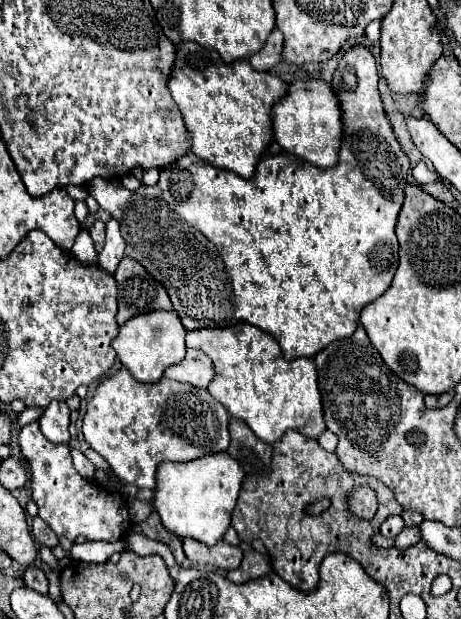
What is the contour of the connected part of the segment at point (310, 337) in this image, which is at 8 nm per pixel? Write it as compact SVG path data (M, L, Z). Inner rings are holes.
M353 47L349 49L343 59L339 61L339 67L333 73L333 81L331 81L331 89L339 99L339 107L341 107L341 121L343 121L343 137L341 137L341 149L339 149L339 161L337 165L329 167L329 169L319 169L307 161L299 161L297 157L289 155L289 153L265 153L253 173L251 179L243 179L233 171L227 169L219 169L213 167L209 163L205 163L203 159L197 159L197 155L187 153L183 157L179 157L175 163L163 167L159 171L159 181L153 187L141 185L137 191L127 191L123 185L115 185L115 183L107 183L105 179L93 179L87 185L87 191L93 199L97 199L97 203L101 205L101 209L105 209L107 213L111 213L115 219L119 219L121 223L121 235L127 243L125 255L139 261L149 275L153 275L169 293L173 309L177 311L181 323L185 329L203 329L203 327L227 327L233 325L235 321L245 321L251 323L267 333L271 333L283 351L283 357L287 361L293 361L297 357L313 357L317 351L321 351L323 347L327 347L331 341L335 339L343 339L349 337L359 321L359 313L365 305L369 305L371 301L375 301L379 295L383 295L395 275L399 257L399 243L395 237L395 223L397 223L397 215L401 211L403 205L403 197L405 197L405 185L407 185L407 175L411 171L411 161L407 151L401 147L401 143L397 141L397 135L393 133L389 121L385 119L385 111L383 111L383 103L381 103L381 95L377 89L377 65L375 65L375 57L371 55L369 49L365 47Z

